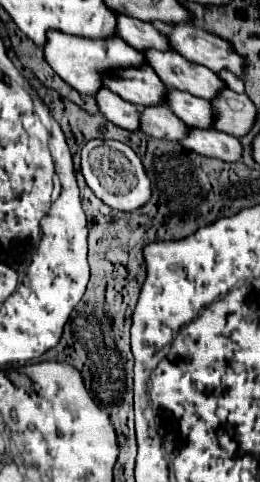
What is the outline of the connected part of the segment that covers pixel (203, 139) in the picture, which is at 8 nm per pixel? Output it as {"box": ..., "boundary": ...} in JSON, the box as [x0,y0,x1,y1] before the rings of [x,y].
{"box":[181,128,243,162],"boundary":[[[191,128],[189,136],[185,140],[181,140],[181,144],[201,156],[217,158],[223,162],[237,162],[237,160],[241,160],[241,154],[243,154],[243,146],[239,142],[239,138],[219,132],[219,130]]]}

